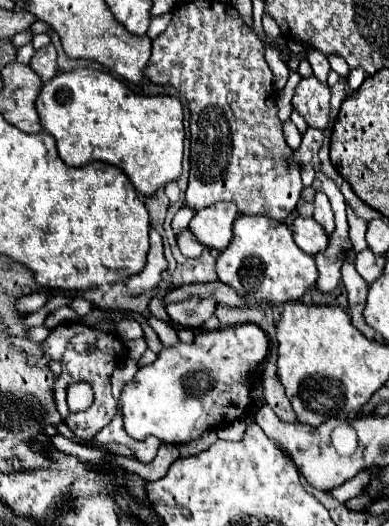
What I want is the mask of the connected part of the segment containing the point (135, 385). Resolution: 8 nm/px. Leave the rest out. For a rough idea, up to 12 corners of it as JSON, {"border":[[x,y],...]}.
{"border":[[257,325],[195,331],[121,391],[125,431],[199,439],[249,407]]}

